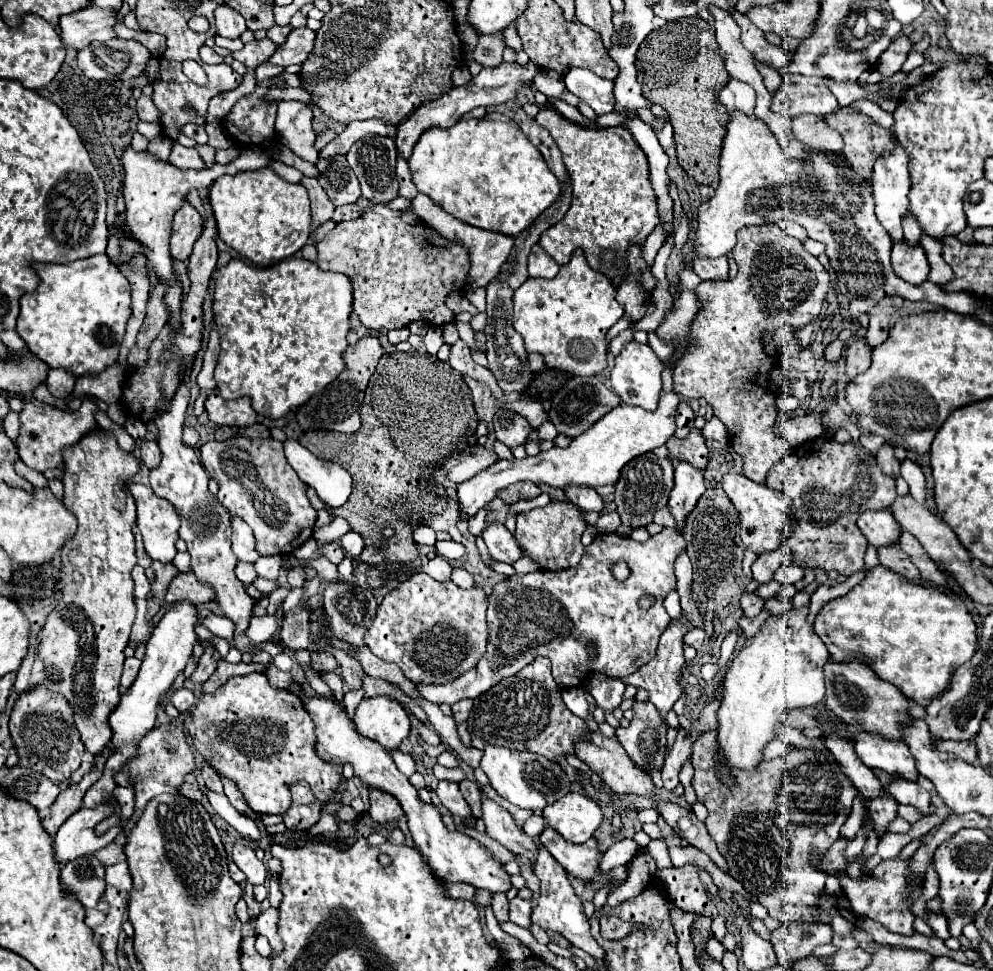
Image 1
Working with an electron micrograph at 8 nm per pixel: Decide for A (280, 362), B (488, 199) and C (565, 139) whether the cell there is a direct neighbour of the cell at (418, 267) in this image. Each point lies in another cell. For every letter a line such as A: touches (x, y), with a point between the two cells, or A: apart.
A: touches (344, 277)
B: apart
C: apart

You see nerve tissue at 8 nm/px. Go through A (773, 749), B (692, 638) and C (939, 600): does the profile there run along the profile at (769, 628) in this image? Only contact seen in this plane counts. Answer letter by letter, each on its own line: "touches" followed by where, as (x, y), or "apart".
A: touches (764, 748)
B: apart
C: touches (816, 633)

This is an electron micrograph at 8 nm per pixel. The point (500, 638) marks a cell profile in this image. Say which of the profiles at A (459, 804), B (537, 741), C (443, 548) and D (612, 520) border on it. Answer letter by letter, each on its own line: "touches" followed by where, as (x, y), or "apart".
A: apart
B: touches (524, 668)
C: apart
D: touches (607, 532)

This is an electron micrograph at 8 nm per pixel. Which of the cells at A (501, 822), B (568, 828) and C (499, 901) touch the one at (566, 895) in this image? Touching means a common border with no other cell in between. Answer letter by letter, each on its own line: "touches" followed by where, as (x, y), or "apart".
A: touches (536, 854)
B: apart
C: apart

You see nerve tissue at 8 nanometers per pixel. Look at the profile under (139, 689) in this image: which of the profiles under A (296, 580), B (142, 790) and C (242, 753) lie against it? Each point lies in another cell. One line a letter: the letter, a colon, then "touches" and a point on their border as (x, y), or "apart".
A: apart
B: touches (130, 758)
C: apart

